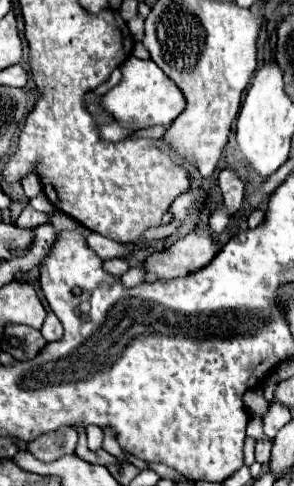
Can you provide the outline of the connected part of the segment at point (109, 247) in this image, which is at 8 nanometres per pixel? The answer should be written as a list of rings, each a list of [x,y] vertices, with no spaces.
[[[82,228],[82,230],[84,230],[86,242],[90,244],[88,248],[92,248],[102,260],[106,260],[106,258],[116,258],[116,256],[126,256],[126,254],[128,254],[128,248],[126,248],[126,246],[122,246],[122,244],[118,244],[118,242],[112,242],[110,238],[104,238],[104,236],[100,236],[100,234],[94,234],[94,232],[90,232],[88,228]]]

